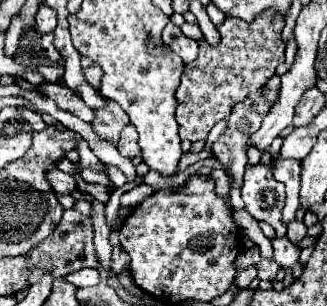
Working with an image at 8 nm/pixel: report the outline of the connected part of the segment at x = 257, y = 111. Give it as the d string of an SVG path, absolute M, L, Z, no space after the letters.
M255 91L255 93L247 95L247 99L243 99L241 103L237 103L233 107L231 115L227 117L225 133L213 143L213 153L227 167L229 179L235 185L243 185L243 173L245 173L245 167L247 167L247 139L249 139L251 133L255 133L261 127L263 117L267 115L267 111L271 111L271 107L277 103L277 99L279 99L277 91Z

